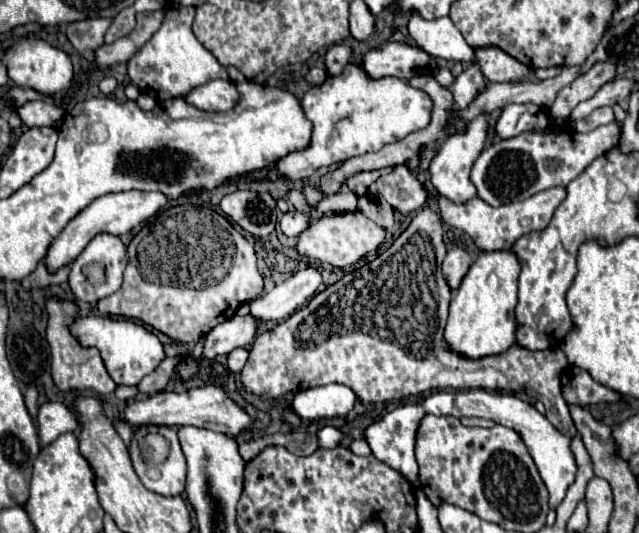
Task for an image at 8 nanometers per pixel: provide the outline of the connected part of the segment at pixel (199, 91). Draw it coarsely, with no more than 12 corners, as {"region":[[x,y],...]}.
{"region":[[211,80],[185,96],[205,112],[231,110],[239,94],[231,80]]}

